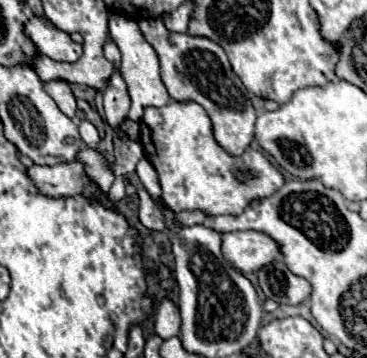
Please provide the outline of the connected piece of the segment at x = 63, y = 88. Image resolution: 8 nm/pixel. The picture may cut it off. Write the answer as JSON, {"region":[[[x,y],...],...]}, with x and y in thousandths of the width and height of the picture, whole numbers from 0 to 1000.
{"region":[[[136,226],[136,232],[120,232],[120,254],[153,282],[153,293],[163,299],[163,310],[174,321],[185,321],[196,338],[213,338],[207,332],[207,277],[191,254],[191,237],[180,226]]]}

